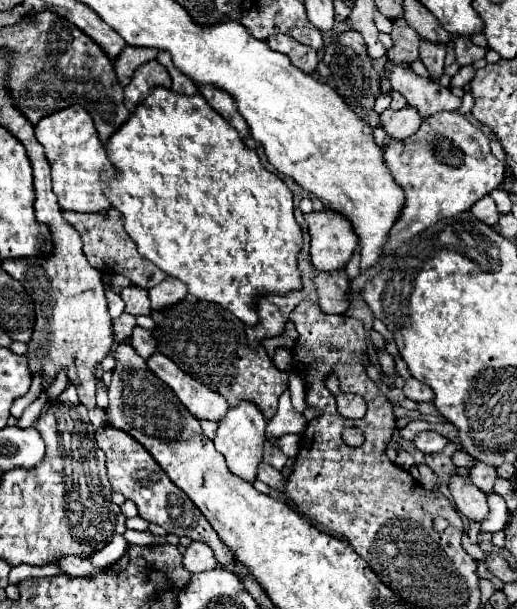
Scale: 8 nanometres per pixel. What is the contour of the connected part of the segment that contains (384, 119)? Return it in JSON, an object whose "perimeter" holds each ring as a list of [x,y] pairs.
{"perimeter":[[[404,107],[404,109],[386,109],[380,113],[380,123],[384,125],[388,137],[394,139],[406,139],[418,131],[422,119],[414,107]]]}

